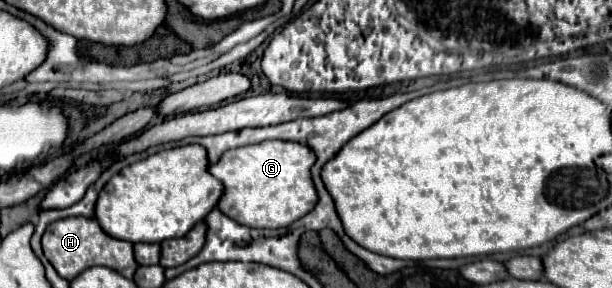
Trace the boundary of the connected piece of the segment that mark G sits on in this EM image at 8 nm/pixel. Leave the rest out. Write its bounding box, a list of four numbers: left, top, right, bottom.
[209,141,315,229]

